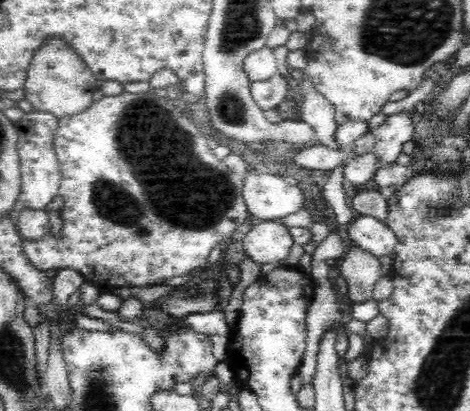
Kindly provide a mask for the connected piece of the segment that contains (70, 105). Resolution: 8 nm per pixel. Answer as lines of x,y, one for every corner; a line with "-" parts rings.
53,38
33,56
23,89
35,111
47,112
61,119
87,110
95,100
104,96
97,82
97,78
76,52
64,40

